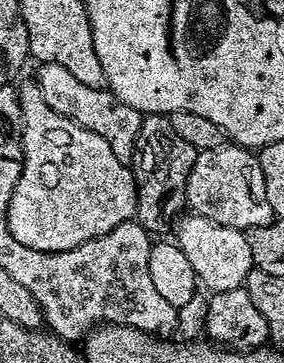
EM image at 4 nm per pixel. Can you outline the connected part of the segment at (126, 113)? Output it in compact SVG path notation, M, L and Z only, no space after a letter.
M40 64L37 69L34 83L42 90L42 98L50 110L70 117L78 126L94 134L102 134L102 138L110 138L110 150L114 150L117 158L131 161L142 113L134 110L134 106L126 106L126 102L109 92L107 87L82 86L82 82L78 82L78 78L74 78L74 74L67 72L63 66Z

